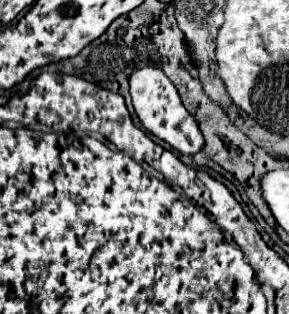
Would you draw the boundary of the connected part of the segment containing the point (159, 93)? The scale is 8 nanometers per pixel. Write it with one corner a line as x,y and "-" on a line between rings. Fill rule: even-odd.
145,66
131,74
129,84
131,84
131,98
133,98
135,112
141,120
141,124
147,128
147,132
169,142
181,154
195,154
203,148
204,138
199,132
195,118
185,110
185,106
181,104
181,98
177,94
177,88
173,86
173,82
165,76
165,72
161,68

